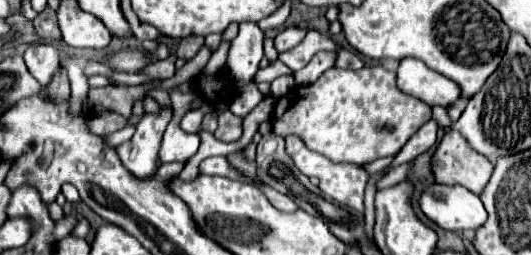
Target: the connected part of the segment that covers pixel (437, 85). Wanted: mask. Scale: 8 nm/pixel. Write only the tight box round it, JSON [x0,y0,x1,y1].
[397,58,461,106]

